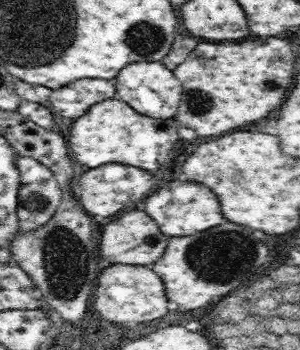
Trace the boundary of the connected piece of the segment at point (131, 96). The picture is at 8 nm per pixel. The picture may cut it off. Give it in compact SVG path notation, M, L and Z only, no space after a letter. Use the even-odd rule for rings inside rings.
M133 62L127 64L117 74L117 92L115 98L131 104L137 112L147 116L168 119L175 117L181 98L181 81L173 74L167 65L161 62Z

